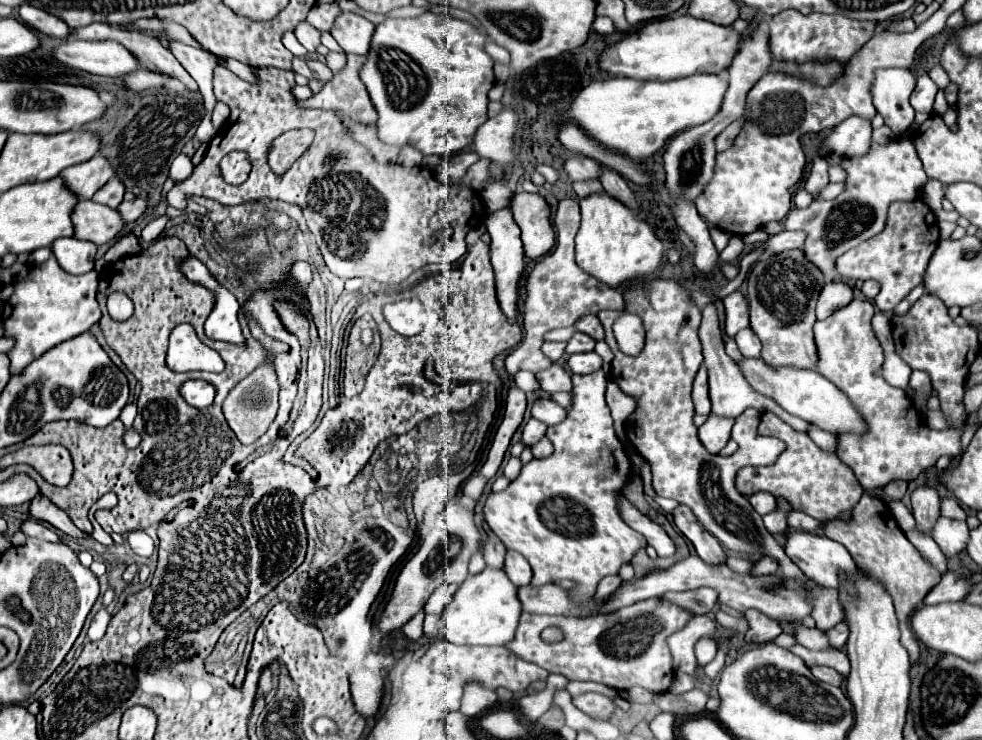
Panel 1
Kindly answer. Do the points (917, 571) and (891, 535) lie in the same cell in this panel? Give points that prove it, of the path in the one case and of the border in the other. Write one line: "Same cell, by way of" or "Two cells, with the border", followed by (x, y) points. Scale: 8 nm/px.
Same cell, by way of (900, 555)

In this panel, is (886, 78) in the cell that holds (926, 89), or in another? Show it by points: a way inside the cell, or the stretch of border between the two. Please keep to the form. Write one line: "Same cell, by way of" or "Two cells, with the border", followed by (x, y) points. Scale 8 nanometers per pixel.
Two cells, with the border (916, 113), (913, 107), (911, 107), (910, 98), (916, 87), (916, 80), (918, 77), (917, 71)

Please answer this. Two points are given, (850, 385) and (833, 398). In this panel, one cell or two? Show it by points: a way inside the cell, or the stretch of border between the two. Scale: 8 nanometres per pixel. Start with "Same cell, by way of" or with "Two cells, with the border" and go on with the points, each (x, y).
Two cells, with the border (816, 370), (825, 379), (834, 383), (835, 387), (838, 387), (851, 400), (851, 403), (862, 415), (863, 421), (866, 424)

